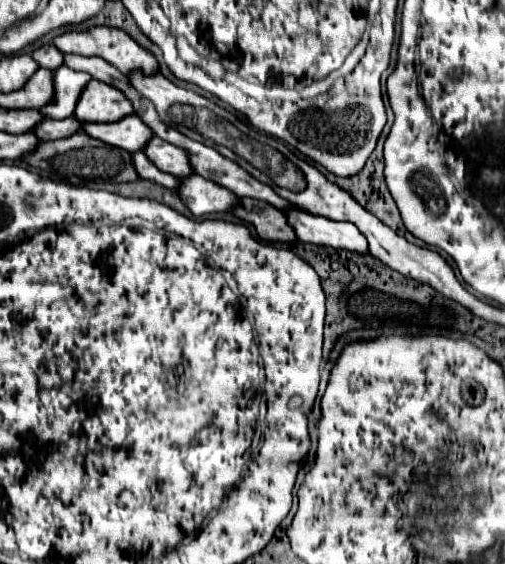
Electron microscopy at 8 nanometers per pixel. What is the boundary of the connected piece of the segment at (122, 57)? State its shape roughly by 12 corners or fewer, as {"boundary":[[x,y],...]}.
{"boundary":[[117,27],[67,31],[63,53],[101,57],[125,75],[159,71],[155,55]]}

